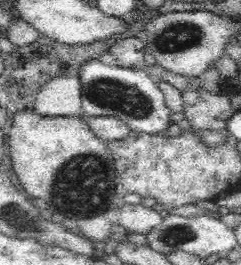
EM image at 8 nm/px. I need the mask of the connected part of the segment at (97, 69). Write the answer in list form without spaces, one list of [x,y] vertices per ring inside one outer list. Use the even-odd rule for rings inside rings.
[[[95,60],[81,65],[78,78],[81,84],[83,113],[88,116],[116,117],[124,121],[131,130],[143,132],[152,137],[162,137],[173,133],[175,125],[177,125],[170,118],[173,113],[167,107],[161,88],[149,77],[145,69],[131,69],[119,65],[109,66],[100,60]]]

